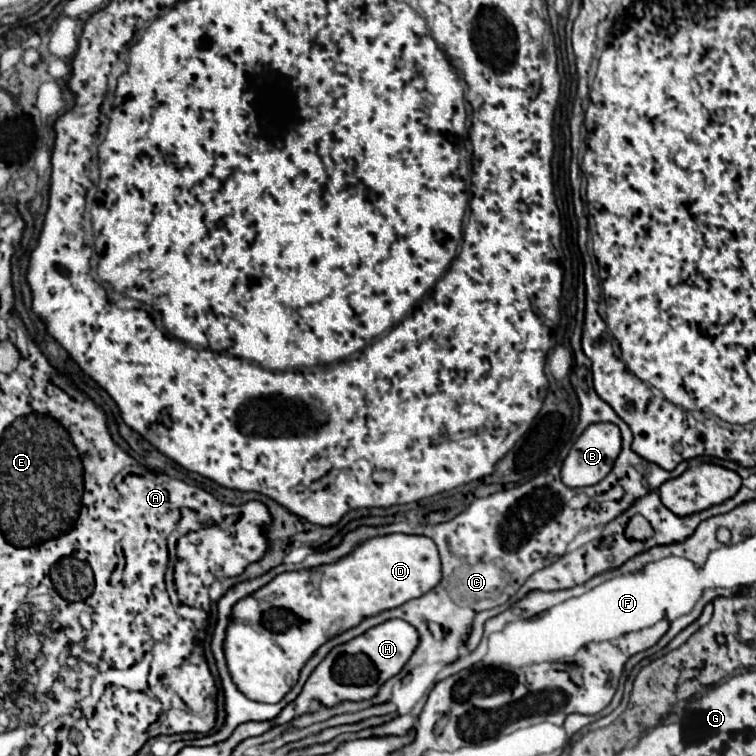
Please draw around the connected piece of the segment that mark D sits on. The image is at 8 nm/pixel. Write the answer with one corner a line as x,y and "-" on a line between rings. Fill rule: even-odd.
415,534
375,536
361,542
353,552
333,564
321,564
309,570
277,574
269,584
239,600
231,610
229,626
225,630
223,640
223,652
227,668
231,672
231,680
235,680
235,686
249,700
275,704
293,688
299,678
299,670
321,644
357,626
367,616
375,616
383,610
397,608
411,598
423,596
425,592
435,588
439,580
441,562
435,542
427,536

